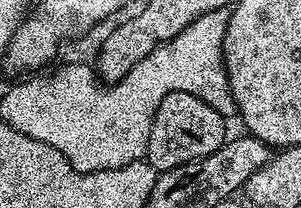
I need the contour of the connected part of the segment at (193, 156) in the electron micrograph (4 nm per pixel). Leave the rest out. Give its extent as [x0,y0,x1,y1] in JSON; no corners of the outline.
[146,91,229,171]

